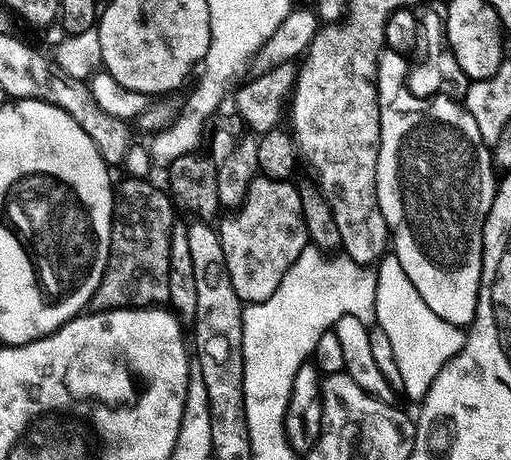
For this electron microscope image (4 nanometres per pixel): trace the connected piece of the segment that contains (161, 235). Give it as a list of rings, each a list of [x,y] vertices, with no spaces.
[[[130,175],[124,178],[113,189],[115,205],[111,208],[107,266],[90,303],[96,313],[105,313],[108,309],[159,307],[169,302],[169,243],[171,226],[176,220],[172,198],[164,190],[163,194],[157,186],[150,185],[150,180]]]

